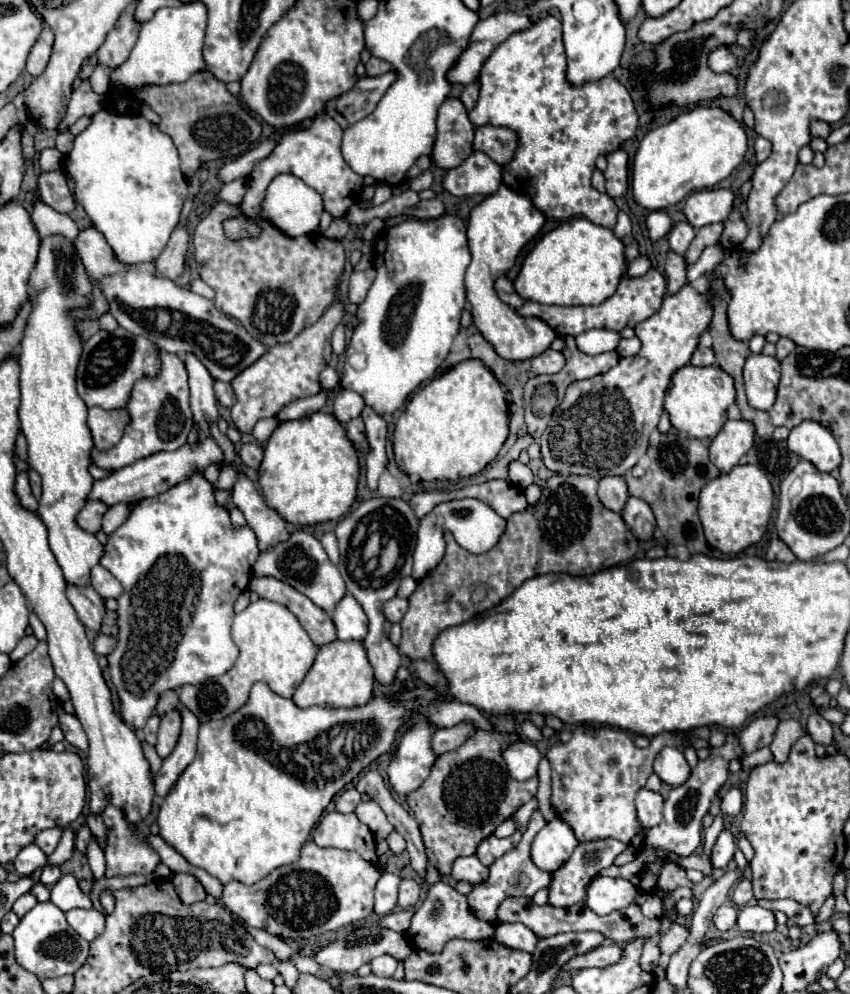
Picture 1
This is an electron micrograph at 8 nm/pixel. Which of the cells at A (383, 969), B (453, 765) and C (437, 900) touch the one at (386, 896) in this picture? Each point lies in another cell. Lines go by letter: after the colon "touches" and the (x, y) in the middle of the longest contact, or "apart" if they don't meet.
A: apart
B: apart
C: apart

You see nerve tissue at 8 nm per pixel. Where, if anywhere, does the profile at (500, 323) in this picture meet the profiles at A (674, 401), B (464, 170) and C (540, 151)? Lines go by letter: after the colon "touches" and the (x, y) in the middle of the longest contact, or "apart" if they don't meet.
A: apart
B: touches (493, 192)
C: touches (529, 197)

